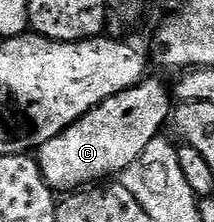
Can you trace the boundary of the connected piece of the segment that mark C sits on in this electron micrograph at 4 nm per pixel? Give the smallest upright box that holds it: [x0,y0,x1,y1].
[37,79,172,195]

